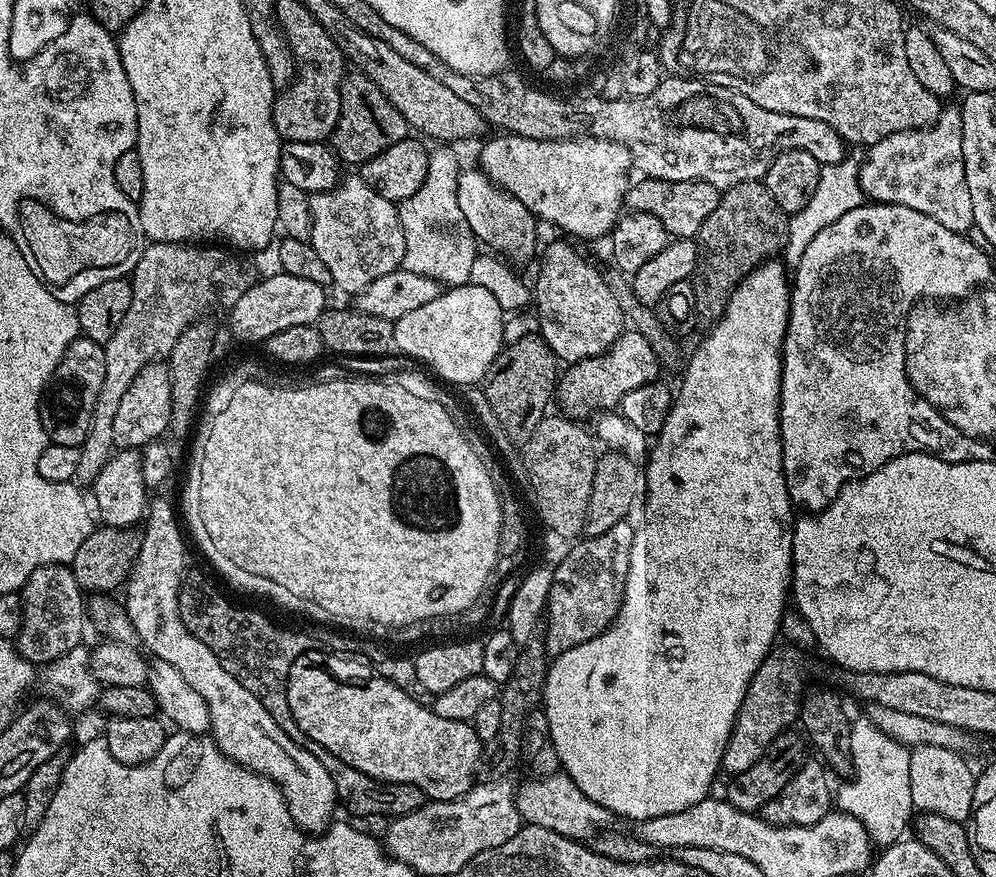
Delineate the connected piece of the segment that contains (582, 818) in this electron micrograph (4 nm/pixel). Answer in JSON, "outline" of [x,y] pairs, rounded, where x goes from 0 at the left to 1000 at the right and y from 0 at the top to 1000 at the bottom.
{"outline":[[[559,883],[533,888],[518,899],[518,918],[526,940],[544,942],[548,946],[556,946],[556,951],[564,951],[571,953],[573,958],[586,960],[597,954],[600,946],[609,945],[613,941],[610,938],[615,938],[614,927],[600,919],[600,914],[588,910],[588,905],[580,901],[580,896],[570,884]]]}

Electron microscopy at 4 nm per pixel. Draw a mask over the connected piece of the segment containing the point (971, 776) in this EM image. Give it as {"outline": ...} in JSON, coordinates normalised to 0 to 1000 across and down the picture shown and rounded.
{"outline":[[[922,851],[913,860],[914,910],[917,922],[934,928],[946,928],[946,933],[958,933],[968,937],[976,929],[978,896],[981,881],[971,871],[969,863],[958,855],[946,855],[946,851]]]}

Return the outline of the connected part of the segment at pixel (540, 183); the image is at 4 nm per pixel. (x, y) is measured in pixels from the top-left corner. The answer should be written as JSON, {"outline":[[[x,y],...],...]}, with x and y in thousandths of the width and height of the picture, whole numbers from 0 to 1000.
{"outline":[[[513,153],[498,154],[495,160],[485,161],[480,190],[501,214],[531,237],[539,252],[547,251],[584,274],[609,270],[618,259],[628,236],[627,222],[633,213],[631,195],[634,197],[637,192],[629,166],[599,155],[537,160]]]}

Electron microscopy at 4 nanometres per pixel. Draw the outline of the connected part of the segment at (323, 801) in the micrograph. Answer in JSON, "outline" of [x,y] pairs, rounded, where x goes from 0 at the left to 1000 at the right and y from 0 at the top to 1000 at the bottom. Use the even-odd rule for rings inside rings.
{"outline":[[[150,569],[147,587],[143,594],[145,607],[140,612],[141,625],[133,651],[128,657],[127,672],[129,704],[137,719],[137,730],[156,751],[171,755],[203,797],[207,799],[207,810],[211,810],[211,839],[218,851],[237,871],[247,873],[264,885],[270,885],[283,901],[287,919],[302,949],[320,951],[334,938],[333,925],[339,921],[335,889],[315,864],[305,854],[304,847],[293,844],[279,823],[265,808],[263,800],[219,755],[215,741],[195,727],[191,718],[181,708],[179,677],[181,665],[185,661],[185,611],[179,584],[173,580],[169,570]],[[181,602],[182,607],[181,608]],[[145,734],[146,735],[145,735]],[[149,739],[150,740],[149,740]]]}

